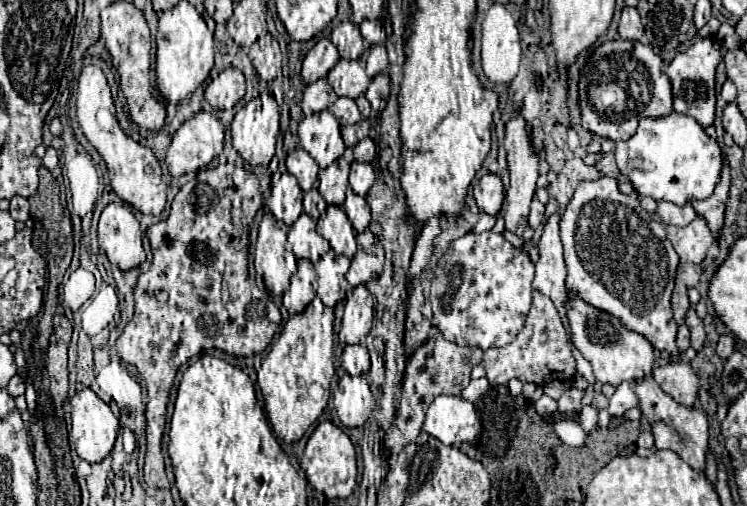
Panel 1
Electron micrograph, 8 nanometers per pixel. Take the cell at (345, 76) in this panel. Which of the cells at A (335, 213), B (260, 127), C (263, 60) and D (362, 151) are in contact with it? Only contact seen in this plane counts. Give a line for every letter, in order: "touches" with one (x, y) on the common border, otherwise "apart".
A: apart
B: apart
C: apart
D: apart

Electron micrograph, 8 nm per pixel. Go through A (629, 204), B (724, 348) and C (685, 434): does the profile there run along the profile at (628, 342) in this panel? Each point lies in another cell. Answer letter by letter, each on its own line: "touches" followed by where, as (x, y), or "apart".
A: touches (615, 316)
B: apart
C: touches (641, 377)

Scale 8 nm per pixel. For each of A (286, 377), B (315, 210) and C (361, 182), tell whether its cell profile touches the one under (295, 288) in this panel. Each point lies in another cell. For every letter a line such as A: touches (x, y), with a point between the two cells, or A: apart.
A: touches (304, 308)
B: apart
C: apart

